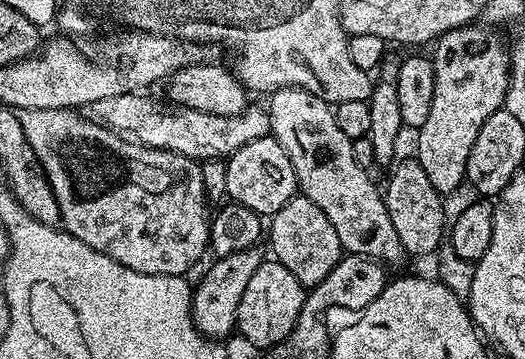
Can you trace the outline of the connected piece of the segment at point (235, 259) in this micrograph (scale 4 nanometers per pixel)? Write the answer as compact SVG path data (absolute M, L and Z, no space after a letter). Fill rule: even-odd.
M258 246L241 249L237 253L229 253L216 258L215 264L204 273L193 287L191 297L191 316L200 335L209 339L223 341L236 330L237 309L241 305L241 297L245 297L245 288L253 273L265 262L265 255L259 252Z

